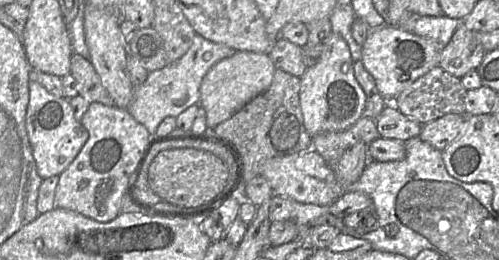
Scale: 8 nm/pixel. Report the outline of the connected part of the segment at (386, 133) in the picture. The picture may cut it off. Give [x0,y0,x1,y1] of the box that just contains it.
[376,104,422,139]

